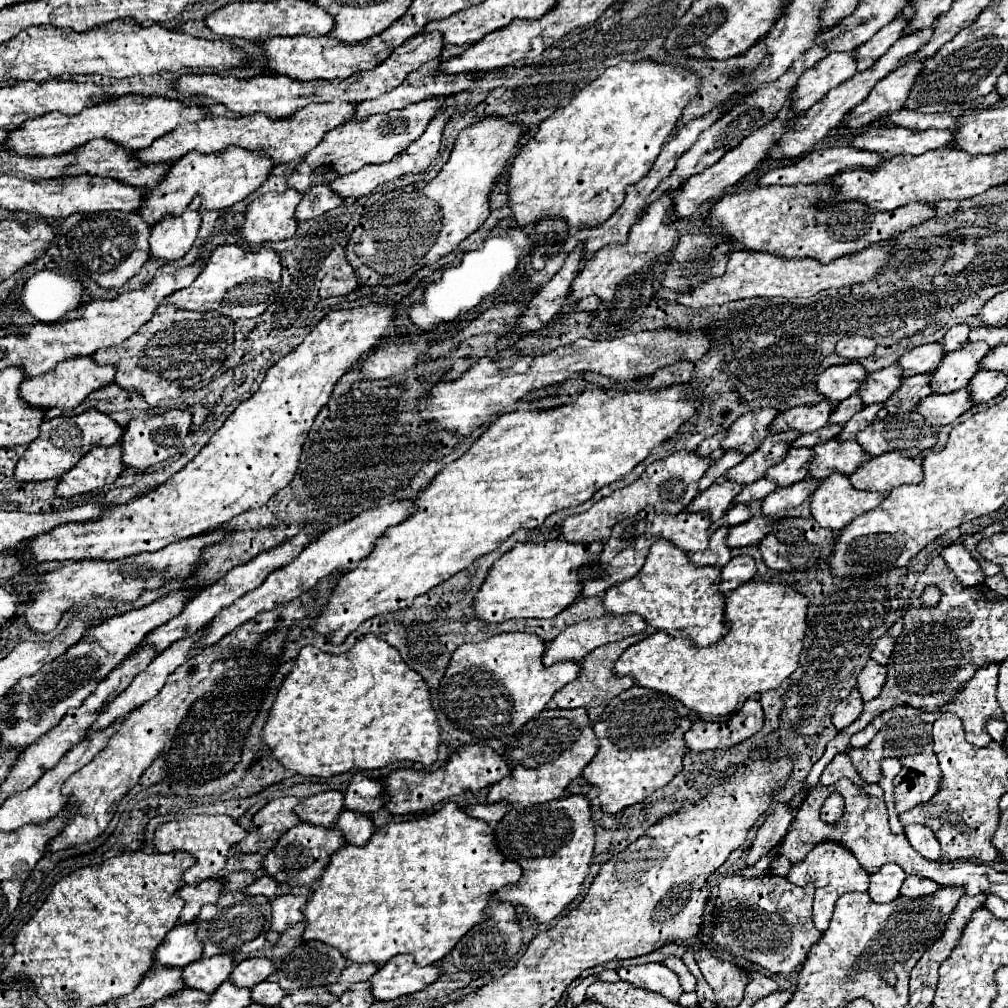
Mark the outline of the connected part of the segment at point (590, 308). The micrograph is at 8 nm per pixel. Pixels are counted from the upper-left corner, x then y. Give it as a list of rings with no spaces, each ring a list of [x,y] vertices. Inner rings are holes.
[[[584,297],[584,301],[574,305],[576,311],[586,311],[586,313],[596,313],[600,309],[600,299],[598,297]]]

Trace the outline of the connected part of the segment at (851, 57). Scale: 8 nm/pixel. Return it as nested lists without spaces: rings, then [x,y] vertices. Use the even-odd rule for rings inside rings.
[[[830,53],[826,59],[818,61],[808,69],[796,83],[790,99],[794,101],[794,111],[804,113],[816,101],[820,101],[832,87],[848,81],[856,73],[856,55],[850,53]]]

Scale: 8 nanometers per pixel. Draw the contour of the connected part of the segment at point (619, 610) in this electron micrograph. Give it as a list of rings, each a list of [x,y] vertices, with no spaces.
[[[656,541],[646,557],[644,567],[634,577],[630,577],[618,585],[612,585],[606,591],[604,609],[610,615],[636,613],[654,629],[660,629],[666,633],[682,631],[696,647],[708,647],[726,633],[726,629],[724,629],[724,595],[718,591],[718,577],[720,577],[720,567],[714,567],[714,565],[696,567],[690,563],[686,551],[674,547],[668,541]]]

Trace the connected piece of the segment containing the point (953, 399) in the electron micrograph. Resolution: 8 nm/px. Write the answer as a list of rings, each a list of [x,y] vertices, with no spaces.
[[[960,389],[956,393],[946,393],[946,395],[928,395],[926,399],[916,405],[916,413],[928,421],[928,425],[950,425],[954,423],[962,413],[972,409],[970,401],[970,391]]]

